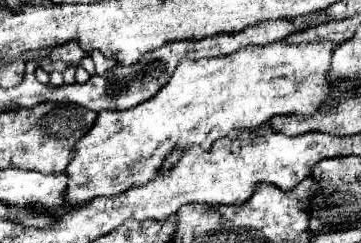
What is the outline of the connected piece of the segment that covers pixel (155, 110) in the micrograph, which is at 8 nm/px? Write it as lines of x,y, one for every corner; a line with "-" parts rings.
275,41
269,45
251,45
243,47
225,57
211,57
199,61
183,61
171,75
167,87
161,87
157,95
153,95
147,103
133,107
131,111
121,113
99,113
93,127
79,139
71,151
71,163
65,169
67,175
67,191
65,201
67,207
81,207
83,203
93,201
95,197
115,197
131,187
147,185
161,169
163,161
173,151
187,151
193,145
203,149
211,147
211,143
227,131
235,129
255,129
263,125
273,115
311,115
331,93
331,83
327,83
327,69
331,63
333,43
323,45
287,45
283,41

